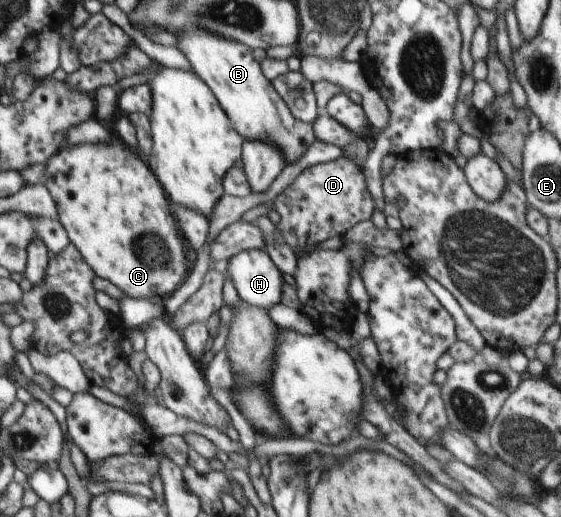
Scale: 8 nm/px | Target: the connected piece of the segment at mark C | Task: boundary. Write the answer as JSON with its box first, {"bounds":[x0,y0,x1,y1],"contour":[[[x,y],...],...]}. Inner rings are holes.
{"bounds":[44,138,190,299],"contour":[[[112,138],[112,142],[104,142],[104,144],[80,144],[80,146],[72,146],[72,148],[63,148],[57,151],[49,158],[46,166],[46,174],[44,174],[44,185],[50,195],[54,204],[56,204],[58,212],[58,220],[68,234],[70,243],[76,248],[77,252],[82,256],[82,259],[88,264],[90,270],[96,274],[98,278],[110,280],[110,284],[114,284],[116,288],[120,288],[126,297],[134,299],[148,299],[162,298],[165,294],[174,292],[178,286],[182,285],[185,277],[188,274],[190,264],[186,260],[184,254],[184,246],[182,238],[178,234],[176,228],[176,220],[174,220],[172,212],[172,204],[170,203],[161,183],[156,179],[156,176],[148,168],[145,158],[138,155],[133,150],[130,150],[118,138]]]}

